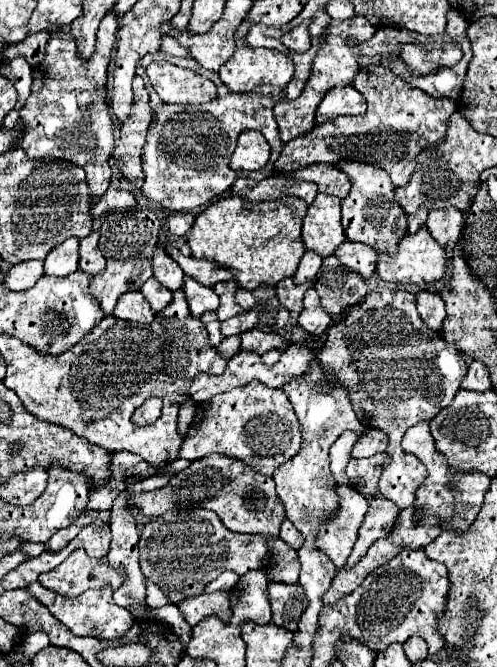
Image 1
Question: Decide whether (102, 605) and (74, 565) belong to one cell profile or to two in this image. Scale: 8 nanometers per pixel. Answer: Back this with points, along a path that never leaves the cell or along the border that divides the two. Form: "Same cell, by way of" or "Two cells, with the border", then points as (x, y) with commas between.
Two cells, with the border (38, 581), (40, 585), (50, 589), (50, 591), (59, 593), (63, 598), (79, 597), (90, 589), (102, 590), (103, 588), (112, 588), (113, 592)

